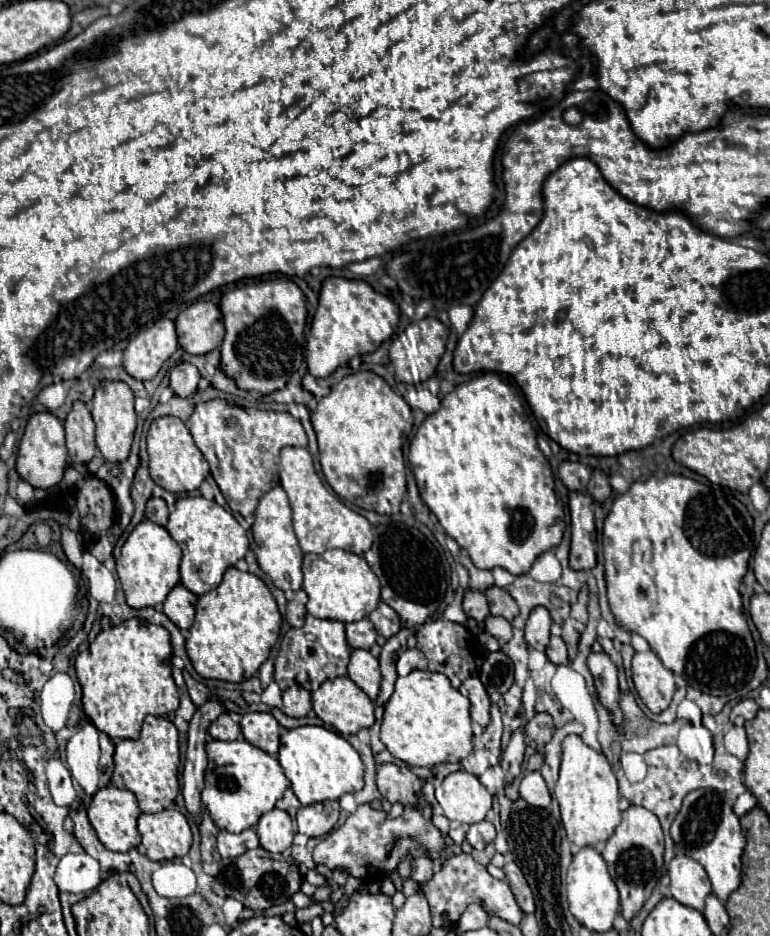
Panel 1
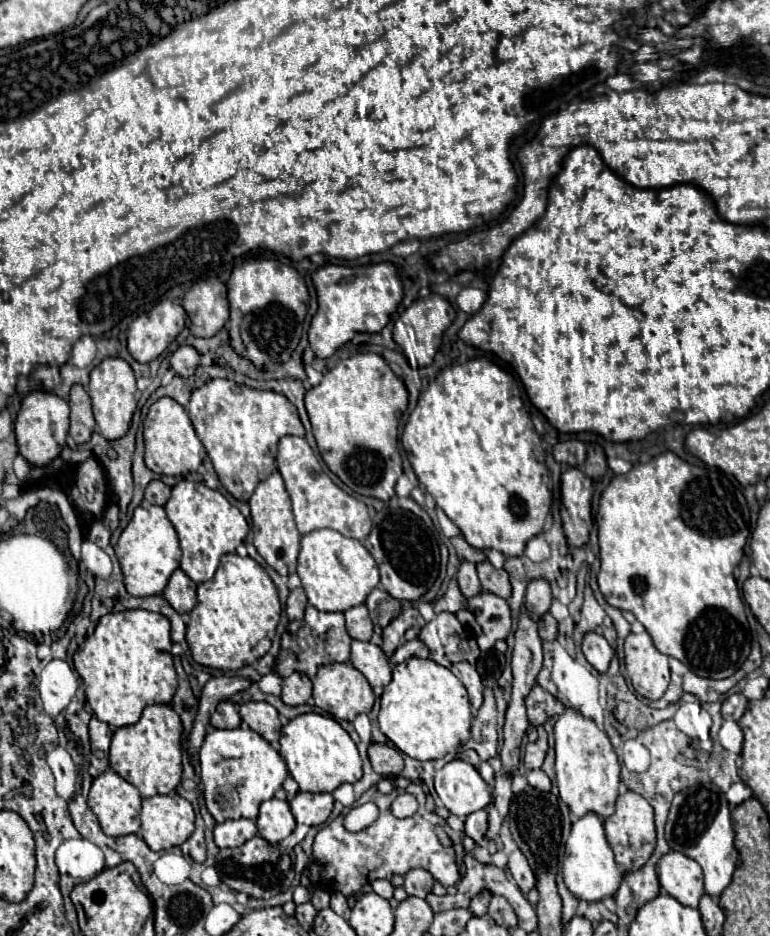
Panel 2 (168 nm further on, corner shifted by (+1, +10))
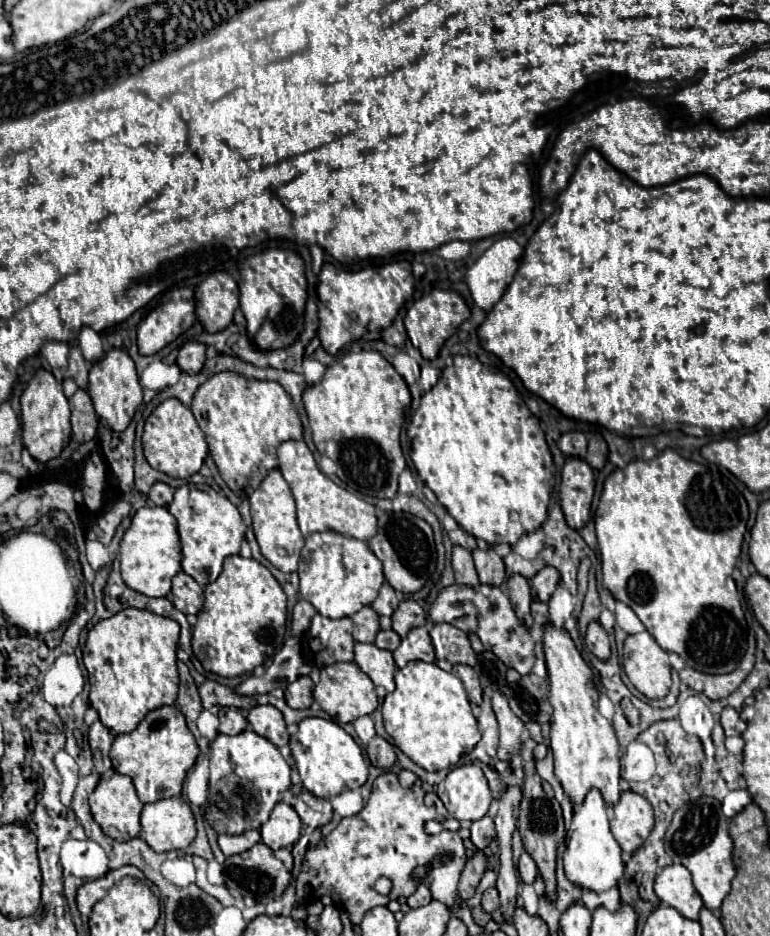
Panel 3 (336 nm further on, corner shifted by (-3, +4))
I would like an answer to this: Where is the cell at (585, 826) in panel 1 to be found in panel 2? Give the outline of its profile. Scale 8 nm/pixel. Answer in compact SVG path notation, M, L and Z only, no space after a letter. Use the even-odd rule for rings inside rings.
M565 707L555 721L555 775L561 799L569 805L575 817L595 811L599 817L615 813L617 787L619 787L619 761L603 729L593 719L583 717L579 711Z

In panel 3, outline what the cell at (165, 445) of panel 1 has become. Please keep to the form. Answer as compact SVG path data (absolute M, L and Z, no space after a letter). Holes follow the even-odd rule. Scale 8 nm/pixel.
M179 399L163 401L147 417L143 431L143 449L145 449L145 459L153 469L175 479L187 479L193 473L197 473L203 467L203 455L205 457L209 455L203 431L199 429L191 409L185 407Z

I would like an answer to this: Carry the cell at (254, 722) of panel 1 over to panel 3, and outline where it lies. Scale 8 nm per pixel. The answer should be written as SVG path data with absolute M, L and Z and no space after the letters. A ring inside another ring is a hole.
M257 705L249 711L247 721L251 725L251 729L269 739L275 747L283 747L289 743L289 733L285 729L285 719L281 715L279 709L275 709L273 705Z

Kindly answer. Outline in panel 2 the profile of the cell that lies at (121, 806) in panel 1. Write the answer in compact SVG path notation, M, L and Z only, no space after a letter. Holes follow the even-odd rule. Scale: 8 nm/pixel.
M105 771L93 779L89 807L109 837L123 837L139 831L141 795L119 773Z

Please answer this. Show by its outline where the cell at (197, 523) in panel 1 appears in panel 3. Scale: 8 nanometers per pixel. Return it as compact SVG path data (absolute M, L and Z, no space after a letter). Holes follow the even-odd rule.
M183 485L175 491L175 499L169 505L171 515L177 519L177 531L181 537L181 567L191 575L201 587L213 583L219 573L223 559L237 555L241 541L245 539L247 525L243 523L237 507L209 485Z

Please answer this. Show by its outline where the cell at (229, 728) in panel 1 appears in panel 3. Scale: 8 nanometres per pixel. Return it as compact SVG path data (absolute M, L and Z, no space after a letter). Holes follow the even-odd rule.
M223 707L223 711L219 711L219 733L225 735L237 735L241 731L247 729L247 719L239 709L231 709L231 707Z

